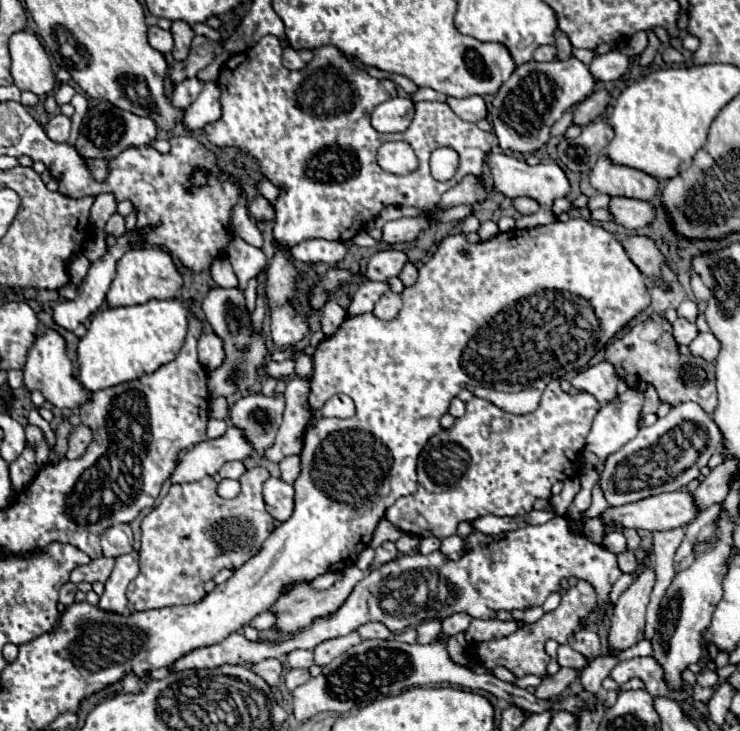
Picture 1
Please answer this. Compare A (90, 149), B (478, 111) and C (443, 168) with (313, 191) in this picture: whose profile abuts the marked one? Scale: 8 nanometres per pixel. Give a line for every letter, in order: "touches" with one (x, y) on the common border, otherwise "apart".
A: apart
B: touches (457, 115)
C: touches (456, 168)

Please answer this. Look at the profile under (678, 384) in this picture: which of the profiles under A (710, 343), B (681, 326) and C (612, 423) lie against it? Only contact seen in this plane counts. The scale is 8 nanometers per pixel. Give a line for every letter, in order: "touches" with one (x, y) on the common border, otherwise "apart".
A: touches (701, 357)
B: touches (672, 335)
C: touches (636, 389)

